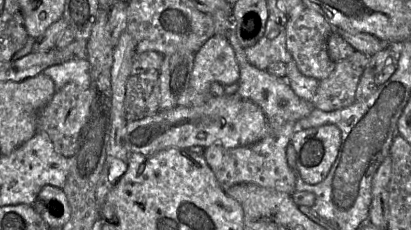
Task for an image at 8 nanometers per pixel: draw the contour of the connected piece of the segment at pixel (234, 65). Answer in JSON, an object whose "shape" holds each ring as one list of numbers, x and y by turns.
{"shape":[[215,35,195,54,190,86,209,98,213,82,227,86,237,83,239,77,240,69,233,47,227,38]]}

